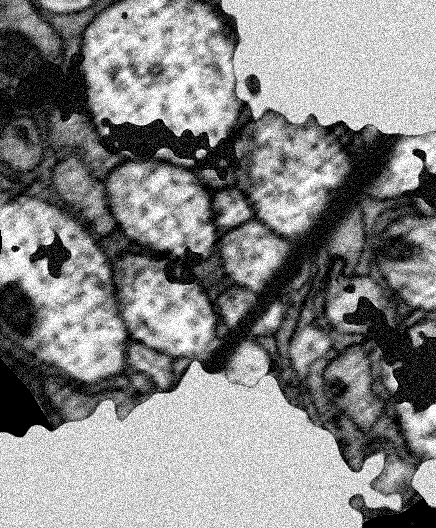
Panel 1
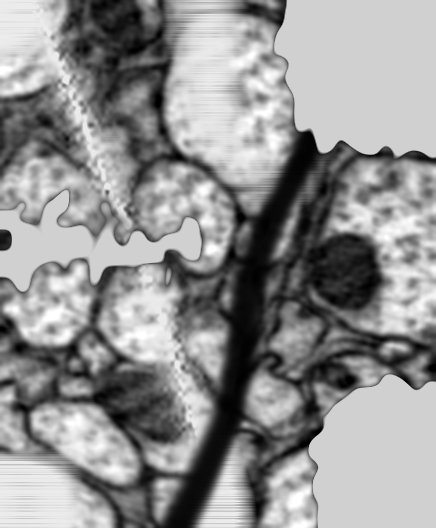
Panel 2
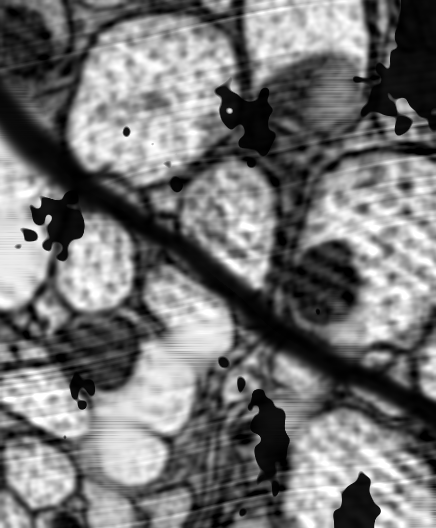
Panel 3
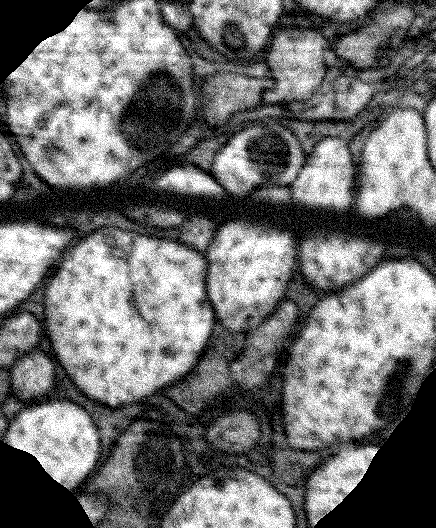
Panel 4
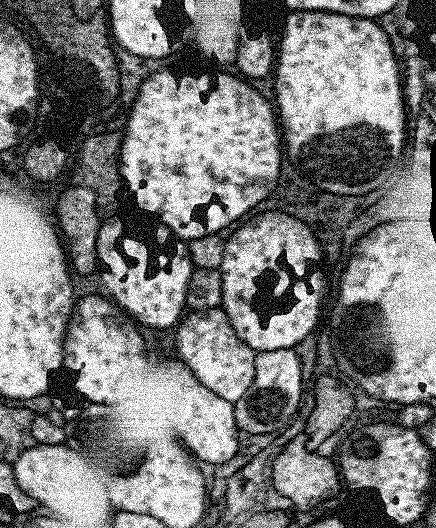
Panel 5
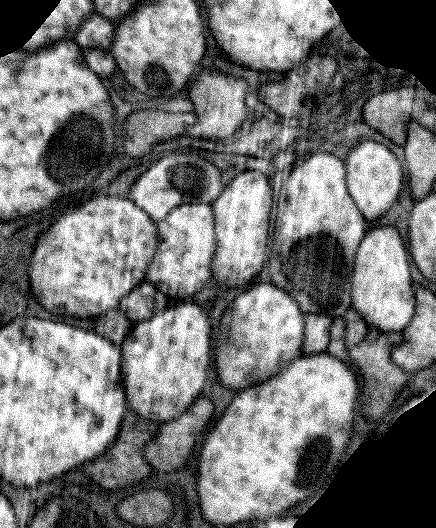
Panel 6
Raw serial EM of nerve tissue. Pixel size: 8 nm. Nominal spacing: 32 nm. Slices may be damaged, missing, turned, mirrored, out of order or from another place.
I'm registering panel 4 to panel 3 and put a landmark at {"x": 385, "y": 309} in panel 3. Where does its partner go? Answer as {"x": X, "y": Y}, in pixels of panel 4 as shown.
{"x": 139, "y": 42}

